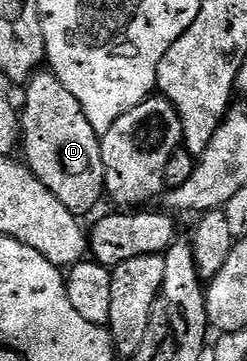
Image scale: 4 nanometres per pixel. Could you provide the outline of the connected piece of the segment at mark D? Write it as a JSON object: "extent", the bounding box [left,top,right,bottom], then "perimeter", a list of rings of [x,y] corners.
{"extent":[20,71,106,215],"perimeter":[[[38,71],[25,82],[26,102],[20,105],[20,141],[26,145],[25,164],[64,207],[68,207],[75,215],[83,215],[106,193],[106,168],[102,158],[102,139],[100,134],[88,123],[88,115],[84,115],[84,107],[80,107],[80,99],[60,83],[53,71]]]}

